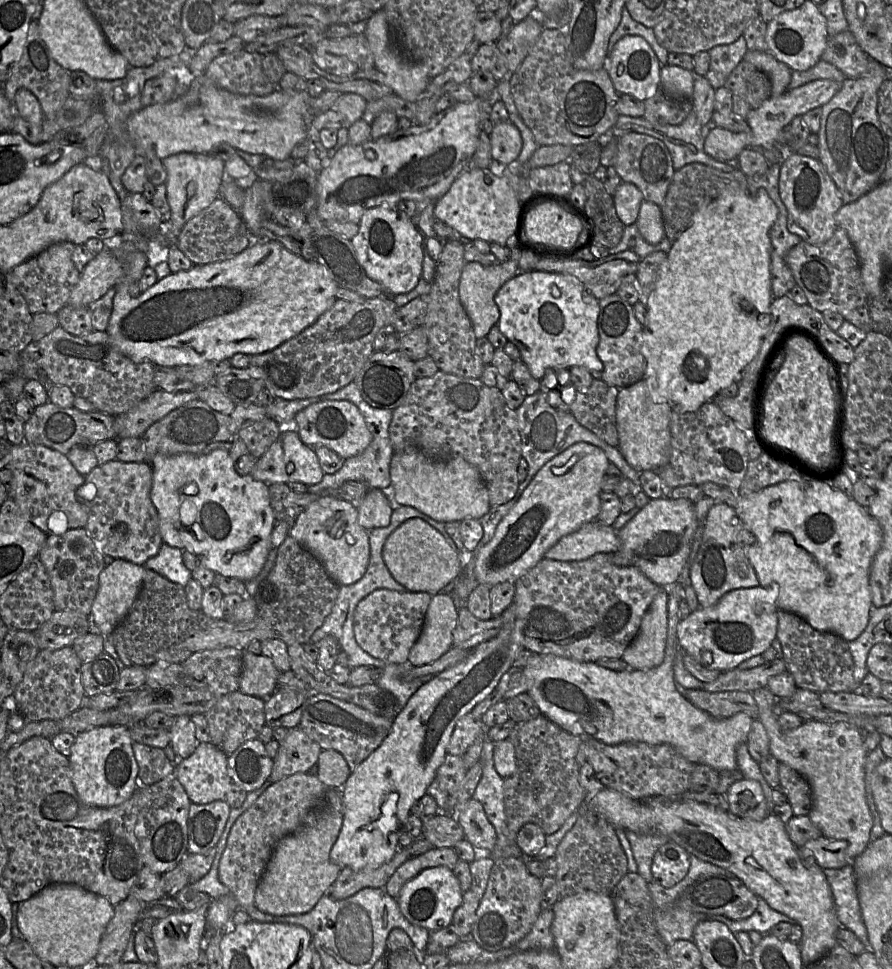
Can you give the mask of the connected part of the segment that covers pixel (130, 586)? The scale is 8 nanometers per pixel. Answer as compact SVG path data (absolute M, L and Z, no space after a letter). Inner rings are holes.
M106 557L107 565L99 576L99 587L92 604L91 617L101 635L107 636L128 615L141 589L146 568L133 562ZM113 559L113 560L112 560Z

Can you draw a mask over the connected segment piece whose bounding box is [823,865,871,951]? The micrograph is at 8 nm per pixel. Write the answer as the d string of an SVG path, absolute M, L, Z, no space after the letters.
M851 865L840 869L823 869L830 884L840 925L853 932L871 951L867 929L863 922L854 867Z

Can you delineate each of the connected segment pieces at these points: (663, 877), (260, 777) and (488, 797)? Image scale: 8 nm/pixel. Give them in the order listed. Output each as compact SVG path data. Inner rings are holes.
M673 841L662 845L656 851L651 865L654 881L665 888L675 886L687 875L690 856L691 854Z
M253 739L241 744L228 755L227 771L233 784L246 792L260 788L271 776L274 760L264 744Z
M486 740L482 750L482 777L477 785L473 799L479 801L486 816L494 826L497 845L504 846L507 836L504 805L504 781L494 766L495 741Z

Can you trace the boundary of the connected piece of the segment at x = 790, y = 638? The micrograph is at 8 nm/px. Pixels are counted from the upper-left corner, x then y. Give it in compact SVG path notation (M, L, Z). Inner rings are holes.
M778 610L777 616L778 628L776 639L781 643L787 671L794 677L798 688L813 692L855 692L858 689L861 683L858 683L854 677L855 667L849 650L849 642L835 634L817 630L802 617L785 610Z

